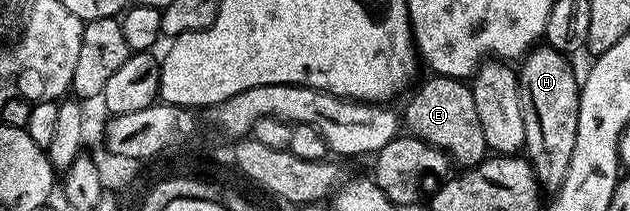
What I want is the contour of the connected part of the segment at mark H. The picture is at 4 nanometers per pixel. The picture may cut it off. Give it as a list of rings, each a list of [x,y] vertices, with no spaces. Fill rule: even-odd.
[[[537,45],[524,56],[518,67],[518,86],[524,122],[523,150],[541,188],[558,189],[562,185],[566,169],[570,169],[570,153],[574,151],[580,83],[578,75],[576,79],[571,65],[564,59],[567,58],[553,47]]]

